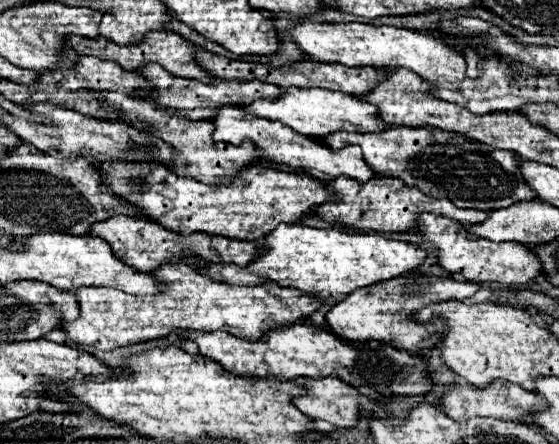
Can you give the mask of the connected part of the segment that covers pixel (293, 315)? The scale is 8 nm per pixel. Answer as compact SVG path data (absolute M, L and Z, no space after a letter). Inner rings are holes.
M187 263L163 265L153 273L159 281L167 285L167 291L153 297L127 295L117 289L107 287L81 287L75 291L81 307L81 317L73 323L65 323L69 339L79 345L91 345L101 351L113 351L117 347L145 343L153 339L163 339L175 331L225 331L239 339L257 341L267 331L293 325L299 319L315 313L323 299L317 293L305 295L297 289L283 289L277 283L241 287L223 281L213 281L201 275Z

